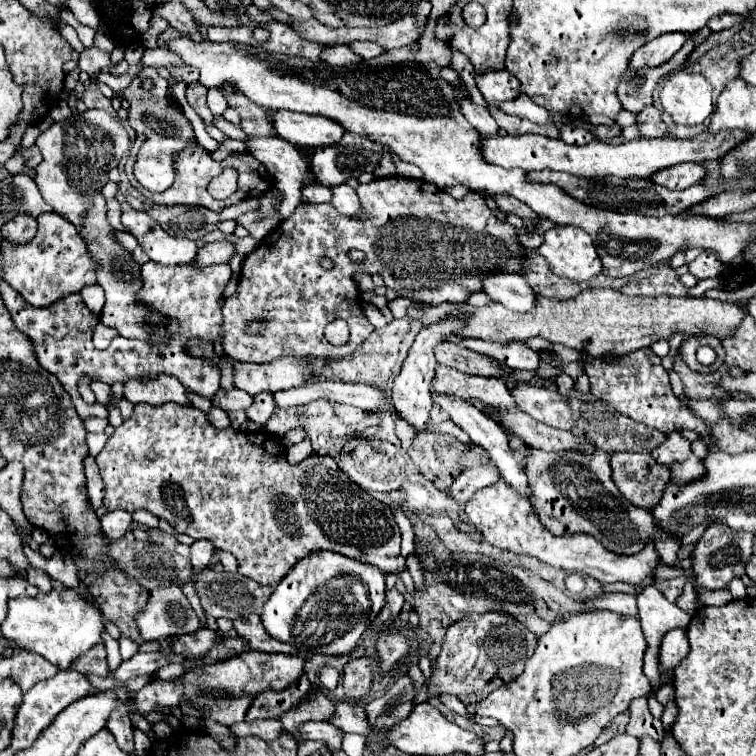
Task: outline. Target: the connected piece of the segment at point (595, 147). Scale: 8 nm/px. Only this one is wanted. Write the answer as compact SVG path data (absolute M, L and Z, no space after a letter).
M702 132L696 138L690 140L678 140L678 138L636 138L618 146L612 146L608 142L600 142L600 140L592 140L586 146L570 146L564 140L554 140L554 138L546 138L546 136L532 136L532 134L524 134L524 136L500 136L496 138L486 138L484 140L484 158L488 158L490 162L496 162L498 166L504 168L522 168L526 172L532 170L558 170L558 172L566 172L572 176L582 176L582 178L604 178L604 176L618 176L618 178L646 178L650 174L654 174L656 170L680 164L680 162L702 162L706 160L716 160L720 156L724 156L728 150L732 150L736 144L744 142L744 138L736 138L736 134L716 134L716 138L712 138L712 134Z

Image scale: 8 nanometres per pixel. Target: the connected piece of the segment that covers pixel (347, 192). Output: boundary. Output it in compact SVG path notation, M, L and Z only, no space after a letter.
M340 184L340 186L332 188L332 204L340 214L350 216L350 218L354 218L358 212L362 212L360 198L348 184Z

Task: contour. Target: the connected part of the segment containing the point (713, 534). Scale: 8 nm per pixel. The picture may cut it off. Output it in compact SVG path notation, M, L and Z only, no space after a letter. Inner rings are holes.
M726 526L706 528L700 540L694 544L694 552L690 556L698 584L708 590L720 590L726 588L734 578L742 578L742 574L746 574L746 562L752 556L752 538L752 534L736 534Z

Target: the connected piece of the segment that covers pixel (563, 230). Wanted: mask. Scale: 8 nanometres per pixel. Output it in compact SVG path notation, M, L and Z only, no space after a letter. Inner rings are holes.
M562 224L550 228L536 252L548 260L556 274L576 282L586 282L602 272L590 234L578 226Z

